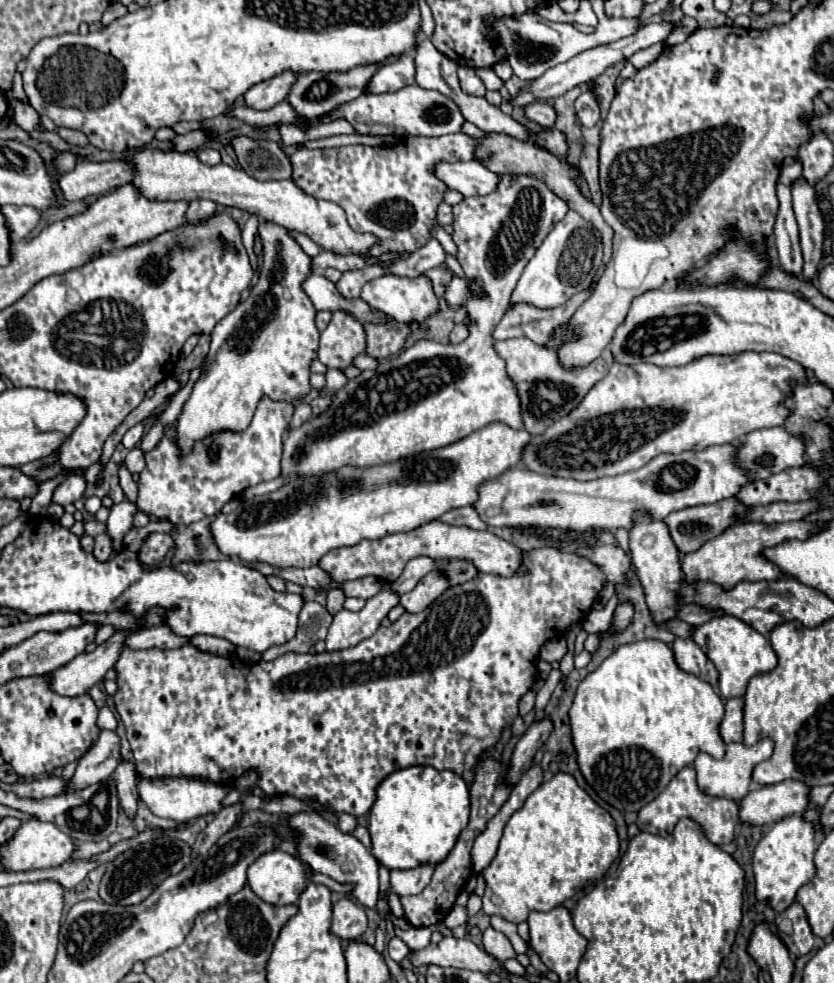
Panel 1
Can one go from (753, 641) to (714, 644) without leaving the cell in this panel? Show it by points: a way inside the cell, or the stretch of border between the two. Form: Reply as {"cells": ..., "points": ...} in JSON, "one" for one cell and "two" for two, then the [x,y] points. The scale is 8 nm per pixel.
{"cells":"one","points":[[727,642]]}

